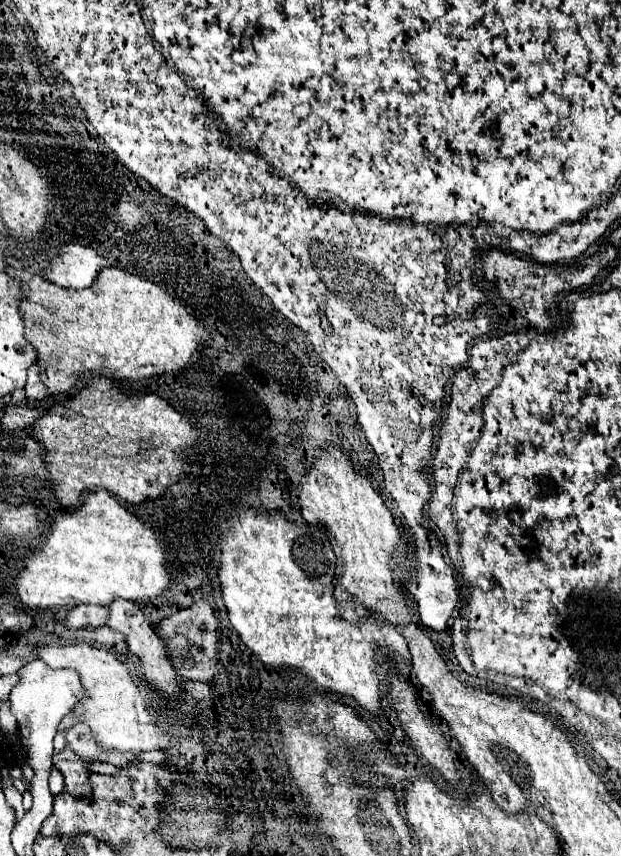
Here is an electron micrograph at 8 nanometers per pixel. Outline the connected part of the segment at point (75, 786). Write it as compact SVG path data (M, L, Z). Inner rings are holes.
M64 749L62 753L54 755L54 767L62 771L64 781L66 781L66 791L72 795L88 795L90 793L90 783L88 783L88 763L80 759L76 753L70 749Z

